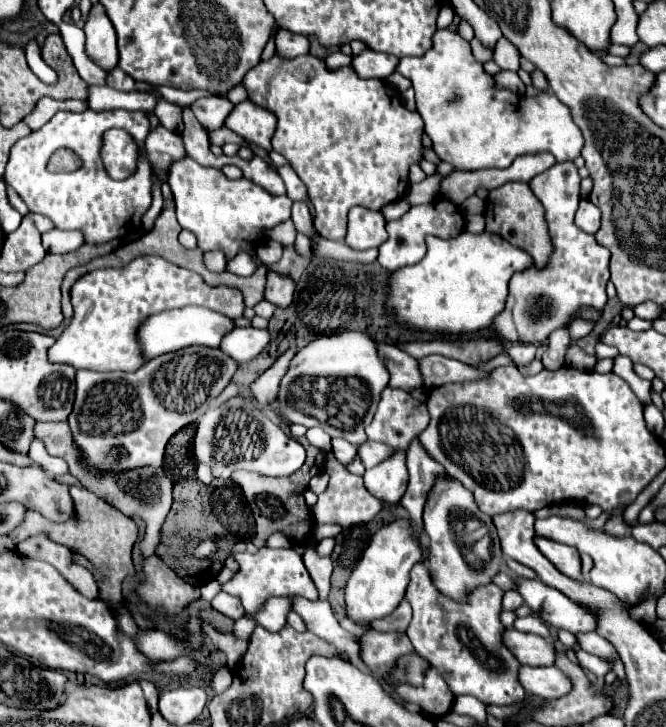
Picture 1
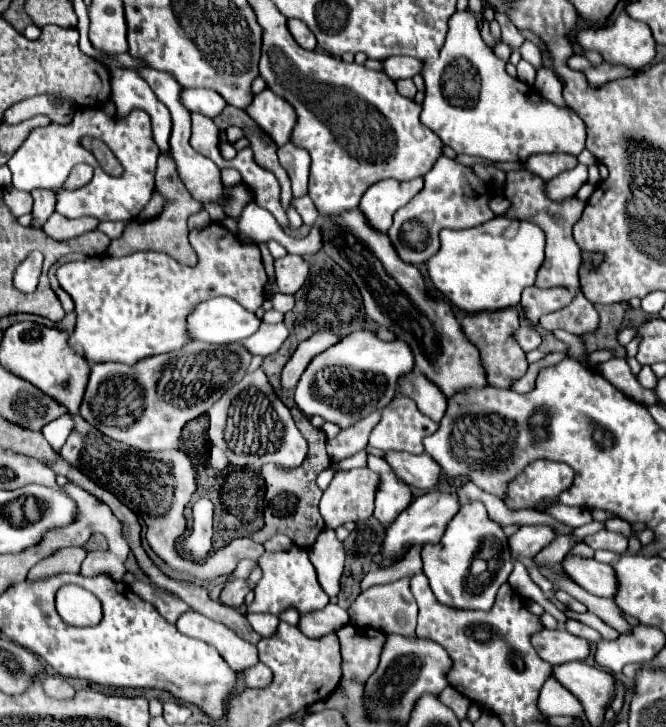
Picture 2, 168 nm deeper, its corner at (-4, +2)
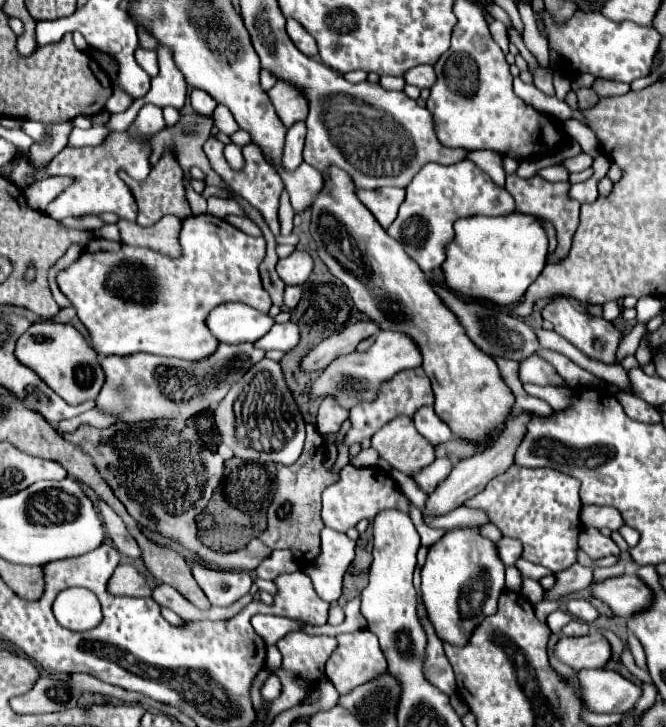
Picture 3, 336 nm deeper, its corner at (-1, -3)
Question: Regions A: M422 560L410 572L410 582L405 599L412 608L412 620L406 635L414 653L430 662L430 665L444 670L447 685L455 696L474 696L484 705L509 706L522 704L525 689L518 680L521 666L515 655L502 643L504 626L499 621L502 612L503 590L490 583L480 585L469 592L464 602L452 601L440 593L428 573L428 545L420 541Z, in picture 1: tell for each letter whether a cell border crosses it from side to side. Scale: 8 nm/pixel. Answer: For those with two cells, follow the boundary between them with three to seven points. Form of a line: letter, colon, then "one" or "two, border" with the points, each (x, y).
A: one

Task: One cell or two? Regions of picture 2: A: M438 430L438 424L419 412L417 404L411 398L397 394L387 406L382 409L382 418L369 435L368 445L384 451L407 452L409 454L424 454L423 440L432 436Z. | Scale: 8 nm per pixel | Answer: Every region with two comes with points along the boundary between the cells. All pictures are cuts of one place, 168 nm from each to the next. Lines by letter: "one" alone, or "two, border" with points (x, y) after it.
A: one

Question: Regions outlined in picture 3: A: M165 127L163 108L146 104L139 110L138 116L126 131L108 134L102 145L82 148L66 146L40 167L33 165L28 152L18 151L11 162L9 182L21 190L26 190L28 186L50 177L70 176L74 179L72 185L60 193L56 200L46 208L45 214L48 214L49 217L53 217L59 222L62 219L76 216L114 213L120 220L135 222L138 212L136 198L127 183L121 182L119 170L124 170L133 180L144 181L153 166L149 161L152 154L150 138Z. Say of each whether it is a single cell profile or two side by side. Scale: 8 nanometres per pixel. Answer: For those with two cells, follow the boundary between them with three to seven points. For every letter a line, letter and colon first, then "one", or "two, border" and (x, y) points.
A: one

